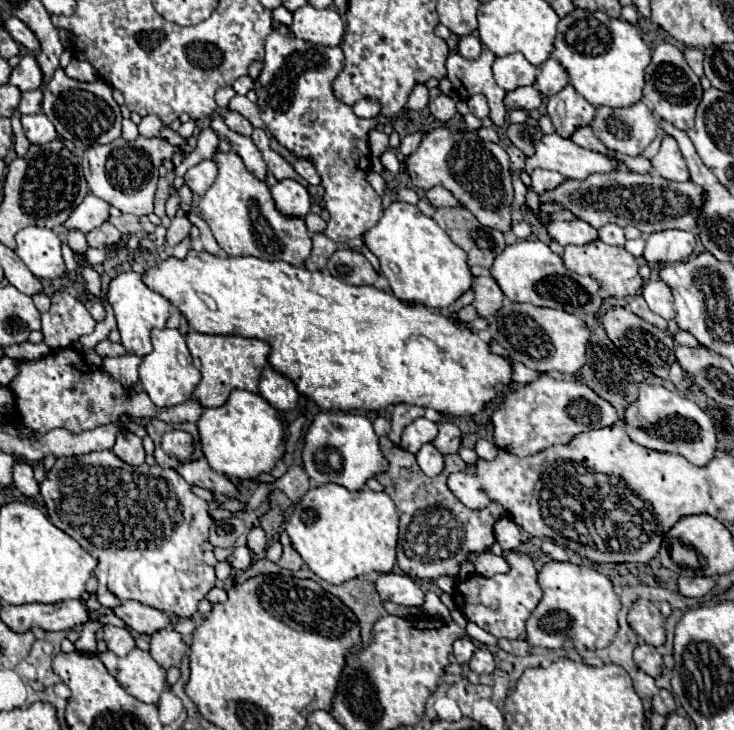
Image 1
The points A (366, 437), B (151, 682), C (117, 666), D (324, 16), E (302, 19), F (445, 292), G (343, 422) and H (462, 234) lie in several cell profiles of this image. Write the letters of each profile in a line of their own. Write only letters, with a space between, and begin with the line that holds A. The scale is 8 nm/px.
A G
B C
D E
F
H

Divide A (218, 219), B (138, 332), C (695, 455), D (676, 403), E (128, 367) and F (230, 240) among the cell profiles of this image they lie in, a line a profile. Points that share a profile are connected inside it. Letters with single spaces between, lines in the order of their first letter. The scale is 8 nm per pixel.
A F
B
C D
E

